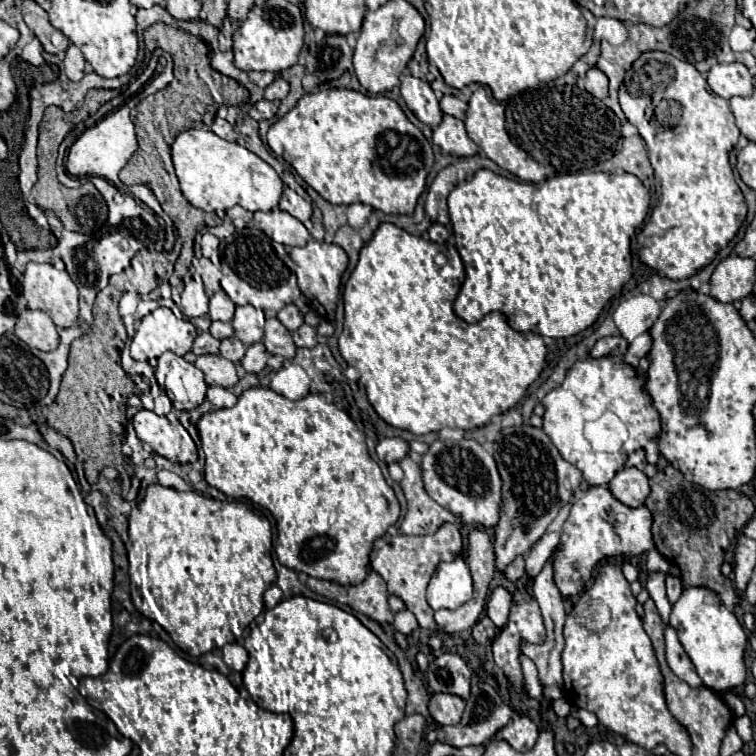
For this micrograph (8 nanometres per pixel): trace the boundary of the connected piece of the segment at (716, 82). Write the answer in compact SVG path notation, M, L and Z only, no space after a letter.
M743 63L713 65L707 73L707 83L711 91L723 99L731 99L735 95L747 97L753 93L753 77Z

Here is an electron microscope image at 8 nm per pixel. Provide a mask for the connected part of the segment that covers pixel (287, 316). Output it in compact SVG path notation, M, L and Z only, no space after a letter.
M285 305L277 317L289 331L295 331L303 325L303 313L295 305Z

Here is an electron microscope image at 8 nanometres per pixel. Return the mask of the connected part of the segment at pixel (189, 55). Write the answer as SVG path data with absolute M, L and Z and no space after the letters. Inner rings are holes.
M155 23L145 29L143 41L145 41L145 49L151 53L157 47L170 53L174 62L174 79L166 88L146 97L136 106L133 122L138 139L138 149L129 159L129 163L121 169L119 179L125 185L137 185L137 183L147 185L155 193L163 211L173 219L177 233L183 241L183 249L181 249L181 255L174 265L174 273L183 278L191 267L193 239L195 239L197 231L202 227L221 225L223 221L215 213L195 209L183 197L171 158L171 143L175 141L175 137L179 133L185 130L212 125L215 114L214 111L211 112L211 109L217 109L221 105L238 106L247 103L249 91L243 85L239 85L235 79L214 70L210 66L209 50L205 43L188 32L163 25L163 23ZM175 65L187 65L187 79L189 79L187 85L179 83L179 79L175 77Z

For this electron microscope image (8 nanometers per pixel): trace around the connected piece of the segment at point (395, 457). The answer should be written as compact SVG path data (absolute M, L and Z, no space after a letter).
M385 437L377 443L377 455L381 461L397 463L409 453L409 445L401 437Z

